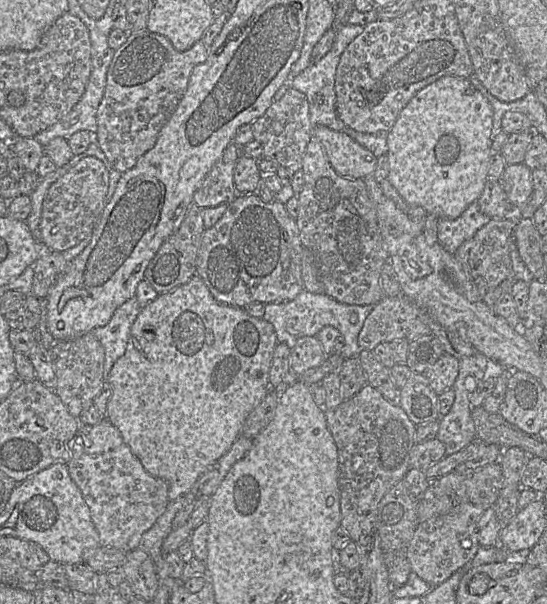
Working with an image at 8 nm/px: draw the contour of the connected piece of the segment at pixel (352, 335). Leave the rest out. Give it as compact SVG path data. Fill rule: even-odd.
M303 289L296 298L283 303L264 304L263 319L274 327L277 342L286 344L290 349L294 347L297 340L302 337L315 337L325 326L337 329L345 339L345 345L339 353L344 359L353 358L358 355L361 348L358 344L358 335L364 322L375 305L351 305L340 303L326 294L314 294ZM356 313L358 321L356 324L350 322L350 316Z

